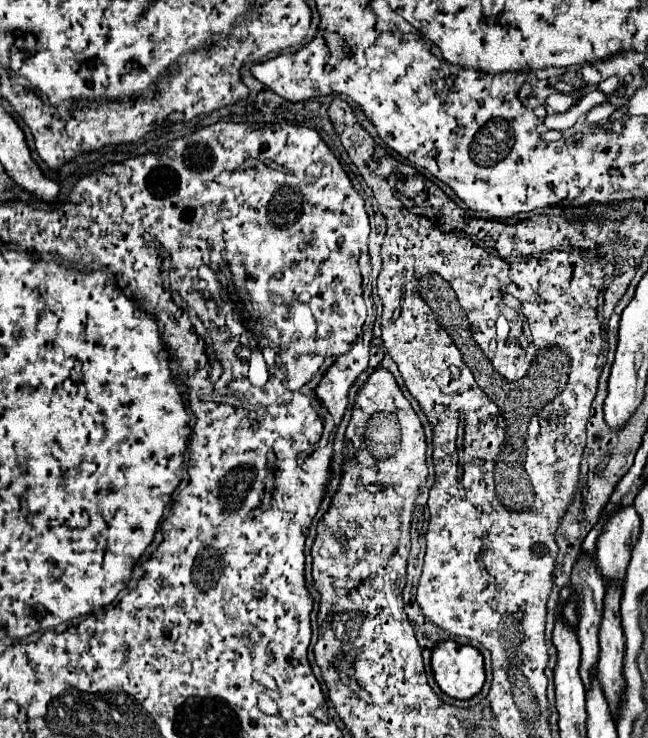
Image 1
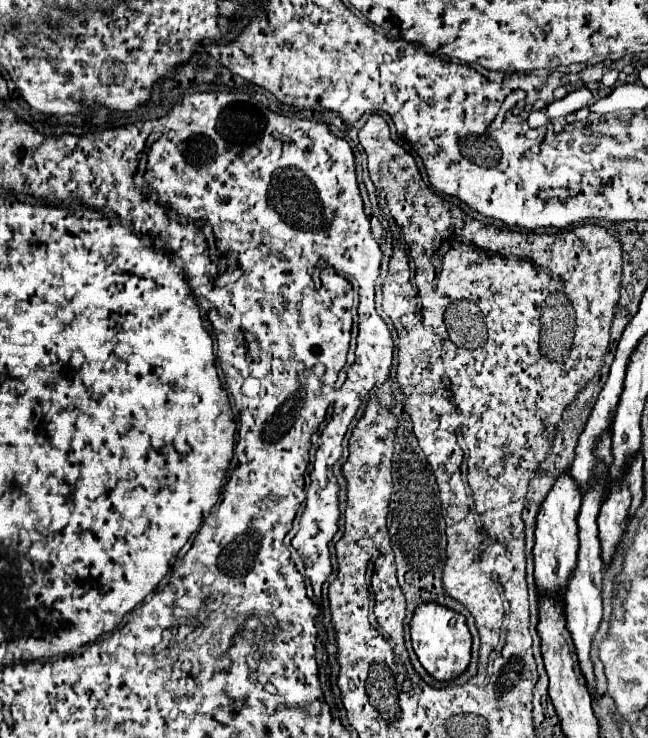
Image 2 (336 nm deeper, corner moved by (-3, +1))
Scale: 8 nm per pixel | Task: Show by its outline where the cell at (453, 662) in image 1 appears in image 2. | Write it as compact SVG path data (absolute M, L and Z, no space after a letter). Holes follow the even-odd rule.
M420 604L420 608L416 608L410 620L410 634L412 634L412 648L420 664L436 680L458 678L468 668L472 636L466 626L466 618L460 612L444 608L442 604Z

